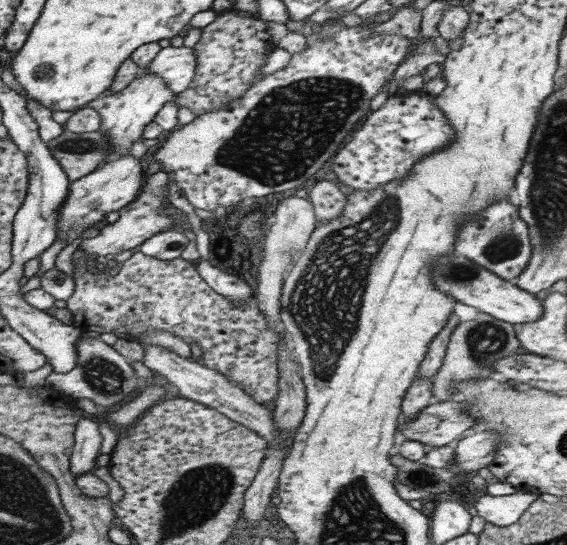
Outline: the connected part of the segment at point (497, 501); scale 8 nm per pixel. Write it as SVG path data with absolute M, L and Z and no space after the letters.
M517 490L509 495L492 496L484 494L474 504L478 517L485 523L498 527L506 527L517 521L520 514L538 497L534 491L522 492Z

